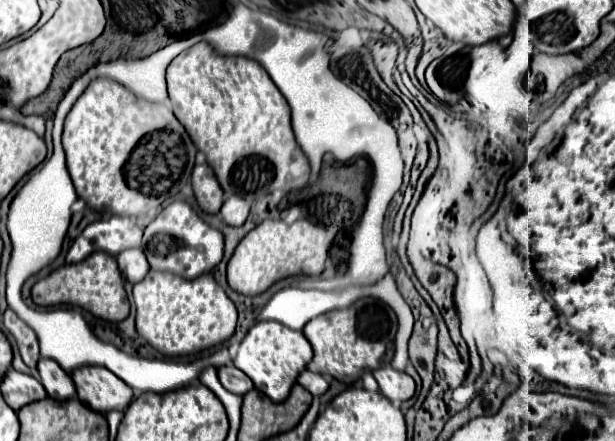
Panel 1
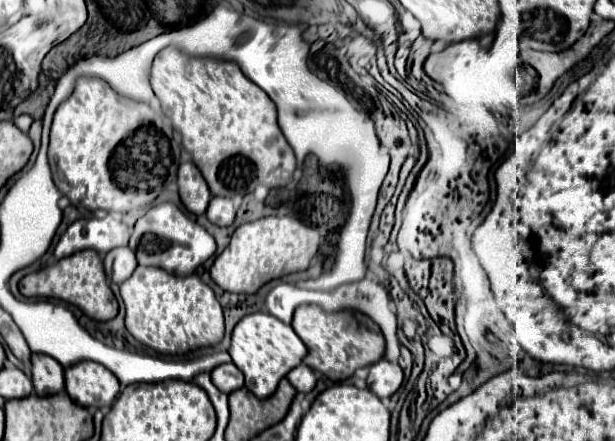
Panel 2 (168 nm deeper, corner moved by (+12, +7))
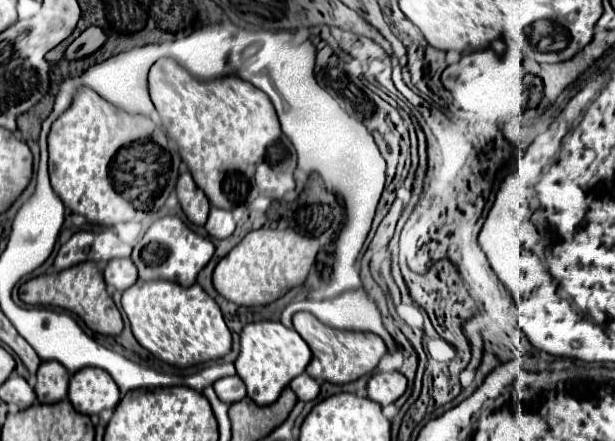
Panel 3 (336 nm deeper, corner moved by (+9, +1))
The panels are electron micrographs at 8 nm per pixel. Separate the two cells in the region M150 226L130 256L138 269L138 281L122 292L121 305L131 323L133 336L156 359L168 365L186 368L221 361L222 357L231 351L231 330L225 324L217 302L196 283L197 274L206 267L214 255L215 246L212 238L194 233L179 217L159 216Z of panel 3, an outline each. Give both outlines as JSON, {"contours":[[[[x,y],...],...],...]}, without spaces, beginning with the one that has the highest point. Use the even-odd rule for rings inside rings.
{"contours":[[[[159,216],[150,225],[142,239],[132,250],[130,259],[138,269],[138,279],[142,281],[165,280],[190,287],[213,257],[215,246],[212,238],[194,233],[179,217]]],[[[138,279],[129,289],[122,292],[121,305],[131,323],[131,331],[137,342],[156,359],[168,365],[186,368],[215,363],[231,351],[231,330],[225,324],[219,305],[196,282],[190,287],[182,287],[179,283],[171,281]]]]}

